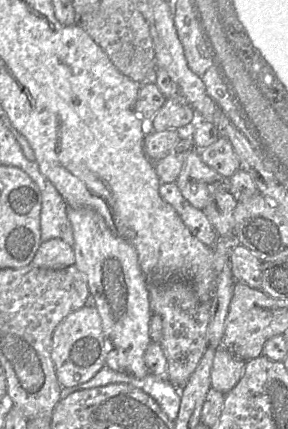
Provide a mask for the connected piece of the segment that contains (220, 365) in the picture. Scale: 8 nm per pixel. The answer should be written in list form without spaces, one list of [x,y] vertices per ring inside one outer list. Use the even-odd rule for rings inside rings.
[[[223,346],[217,348],[210,374],[211,387],[227,394],[241,379],[245,362]]]

